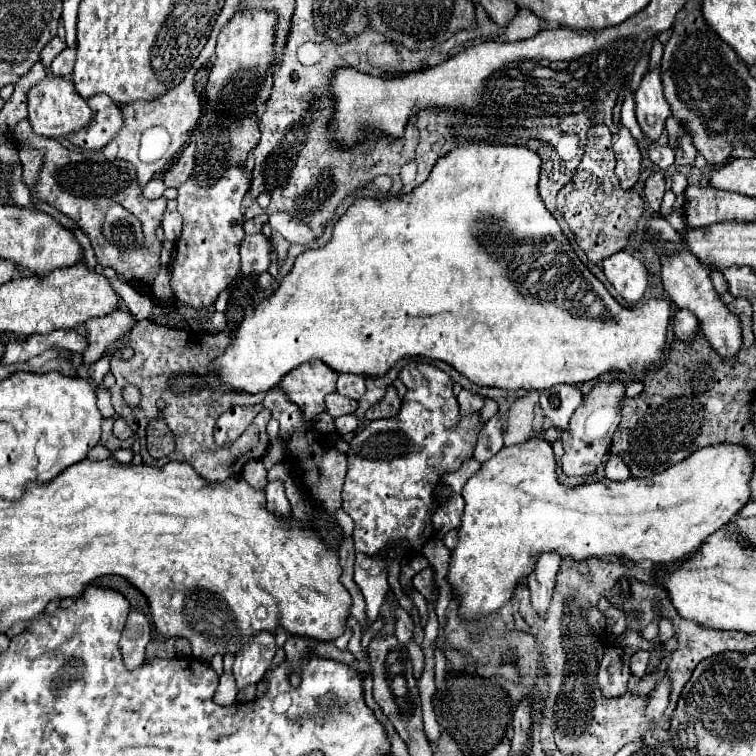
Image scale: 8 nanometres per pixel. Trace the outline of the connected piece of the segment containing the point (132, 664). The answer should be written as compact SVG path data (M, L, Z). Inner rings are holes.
M133 609L129 613L127 625L119 641L123 661L125 665L129 665L129 669L135 669L145 661L145 647L149 641L151 641L151 625L143 611Z

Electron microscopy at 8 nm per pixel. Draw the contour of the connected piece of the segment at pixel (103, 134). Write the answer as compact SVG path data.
M95 95L87 103L93 111L93 121L79 133L73 133L69 141L81 149L97 151L115 139L123 125L123 113L107 95Z

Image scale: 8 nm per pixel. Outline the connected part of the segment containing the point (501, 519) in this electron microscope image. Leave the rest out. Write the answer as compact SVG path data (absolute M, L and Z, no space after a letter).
M531 437L521 445L513 445L513 447L503 447L495 457L491 457L487 463L481 465L481 471L477 475L473 475L467 485L463 487L463 499L465 499L465 511L463 511L463 521L459 527L459 543L453 549L451 555L451 563L449 563L449 575L447 581L453 589L453 597L459 601L459 617L463 623L471 623L477 621L479 617L491 615L495 611L499 611L501 607L505 607L509 603L509 599L513 597L513 591L517 589L517 585L521 581L525 581L525 577L529 577L529 573L533 573L539 557L543 553L559 553L561 561L587 561L587 559L609 559L609 557L617 557L617 559L627 559L627 561L649 561L653 565L665 565L665 563L673 563L677 559L685 559L687 555L691 555L693 551L697 551L703 541L715 533L717 529L721 529L723 525L727 525L727 521L731 517L735 517L739 513L739 509L749 501L749 477L753 473L753 461L751 455L745 447L741 445L709 445L703 447L699 451L695 451L691 457L687 457L681 463L675 463L673 467L665 469L663 473L657 473L653 477L645 477L645 479L627 479L627 481L591 481L591 483L583 483L583 485L565 485L559 481L557 475L557 457L551 449L551 445L547 441L543 441L541 437Z

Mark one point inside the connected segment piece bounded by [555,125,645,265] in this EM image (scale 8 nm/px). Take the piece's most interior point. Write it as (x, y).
(602, 216)

